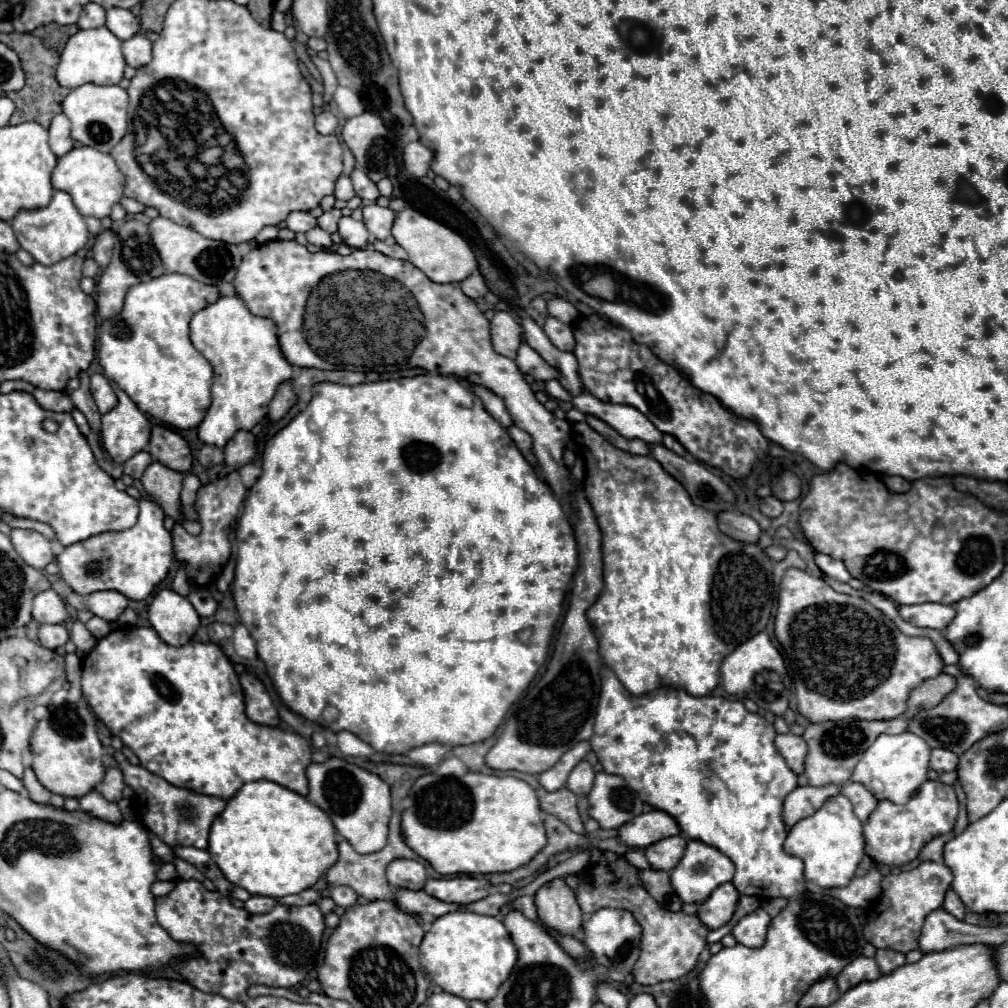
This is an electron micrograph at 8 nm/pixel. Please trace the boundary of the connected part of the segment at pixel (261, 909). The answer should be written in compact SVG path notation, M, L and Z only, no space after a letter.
M251 896L245 902L245 910L251 912L251 914L267 914L275 906L277 906L277 900L269 898L269 896Z

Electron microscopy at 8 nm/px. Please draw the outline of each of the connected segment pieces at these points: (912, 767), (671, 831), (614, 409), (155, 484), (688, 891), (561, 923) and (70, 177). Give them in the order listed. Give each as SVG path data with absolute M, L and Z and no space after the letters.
M911 732L901 734L881 734L861 756L859 764L853 770L851 782L863 784L877 800L891 800L895 804L905 804L909 796L927 780L929 770L929 754L927 742Z
M661 810L639 814L631 822L617 828L617 840L629 848L647 848L653 842L659 842L661 838L677 834L679 834L677 822Z
M547 380L545 390L547 390L547 394L551 394L555 398L573 402L581 412L607 422L613 430L617 430L627 440L639 438L639 440L645 440L647 444L661 444L661 440L663 440L663 434L633 406L617 406L611 402L601 402L595 396L591 396L589 392L583 392L581 396L573 398L559 386L557 380Z
M153 462L147 466L141 482L143 482L143 488L157 500L157 504L163 508L163 512L167 516L171 516L175 522L179 522L189 534L197 536L201 532L201 524L195 522L195 524L189 524L185 518L183 518L183 512L181 512L181 488L183 488L183 474L181 472L175 472L159 462Z
M689 840L685 856L681 858L681 862L671 872L671 886L675 888L677 896L685 904L701 904L703 900L707 900L711 896L711 892L717 886L721 886L725 882L731 882L733 874L735 874L735 866L733 866L733 862L725 854L721 854L717 848L707 846L703 842Z
M553 880L535 892L535 906L541 924L567 936L577 936L583 924L583 912L575 900L575 892L563 880Z
M79 146L57 160L51 184L55 190L67 192L83 216L105 218L111 214L113 204L117 204L123 196L125 176L119 172L111 154L103 154L91 146Z

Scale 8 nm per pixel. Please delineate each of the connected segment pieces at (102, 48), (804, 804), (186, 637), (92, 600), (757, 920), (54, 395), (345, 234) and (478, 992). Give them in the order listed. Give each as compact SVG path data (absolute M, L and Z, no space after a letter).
M105 26L95 30L79 30L73 34L65 50L61 52L61 62L57 66L57 82L63 88L79 88L83 84L119 84L123 78L125 58L121 52L121 40L111 34Z
M827 784L821 788L813 788L813 786L795 788L785 798L785 804L783 804L783 820L787 828L791 828L793 824L797 824L807 816L813 816L825 804L825 800L841 794L841 788L843 788L841 784Z
M161 590L153 598L149 604L149 622L151 628L155 628L155 632L171 646L187 644L201 626L193 604L173 590Z
M115 590L93 592L87 596L87 608L95 616L99 616L107 622L115 622L125 612L127 606L129 606L129 600L121 592L115 592Z
M757 908L755 912L751 912L739 920L731 934L743 946L761 948L765 944L765 934L767 934L769 922L771 922L771 916L763 908Z
M37 388L33 392L33 396L41 408L51 410L51 412L71 412L71 408L73 408L67 392L47 392L47 390Z
M343 216L339 220L339 234L343 242L351 248L365 248L369 242L369 232L363 222L353 220L351 216Z
M455 910L439 916L425 934L419 950L419 960L429 978L449 994L463 1000L491 1000L499 986L511 974L517 948L505 930L503 922L493 916L481 916L465 910Z

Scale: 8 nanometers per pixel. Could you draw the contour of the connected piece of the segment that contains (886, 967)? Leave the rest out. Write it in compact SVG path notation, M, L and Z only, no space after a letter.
M877 950L875 960L877 960L881 972L883 972L883 974L889 974L889 972L893 972L895 968L899 968L899 966L905 964L905 954L895 952L895 950Z

